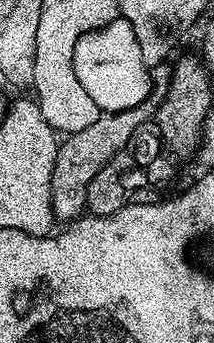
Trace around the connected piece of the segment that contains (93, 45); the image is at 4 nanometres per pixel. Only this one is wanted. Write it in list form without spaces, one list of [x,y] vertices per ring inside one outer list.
[[[125,19],[113,21],[91,37],[78,42],[72,57],[75,77],[103,113],[134,108],[146,99],[152,87],[152,76],[145,66],[135,31]]]

